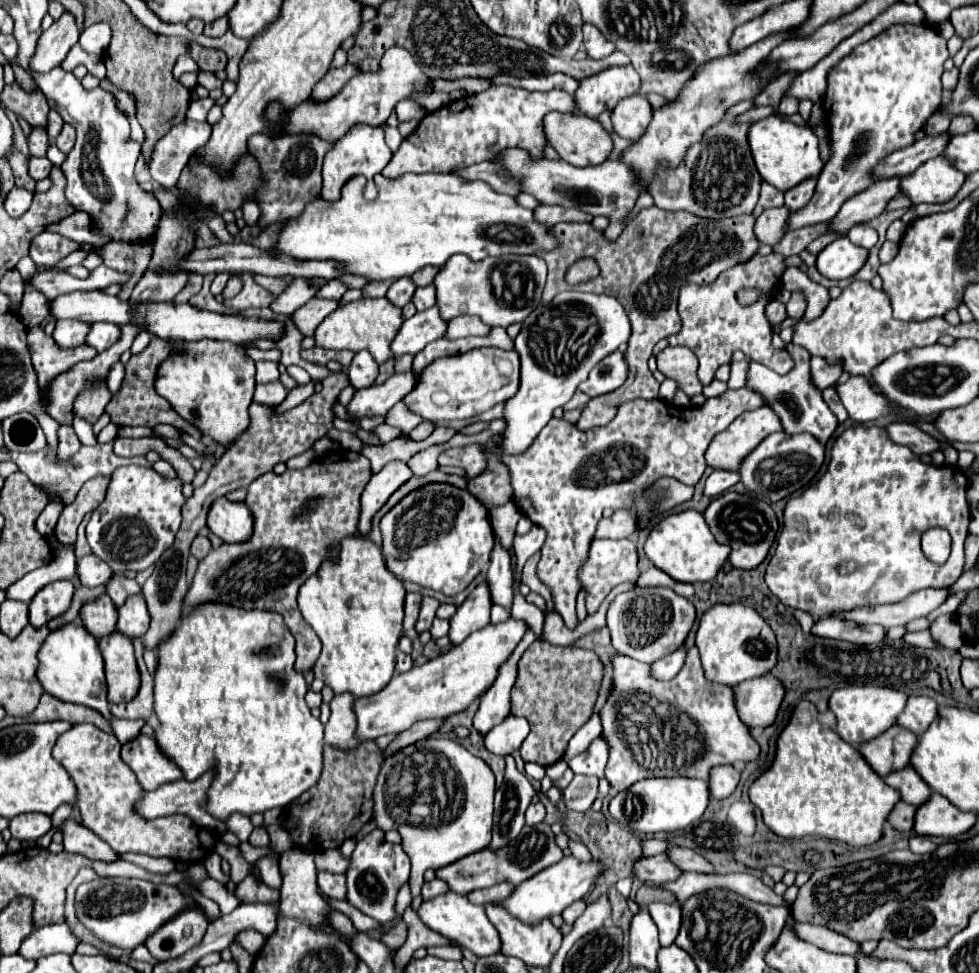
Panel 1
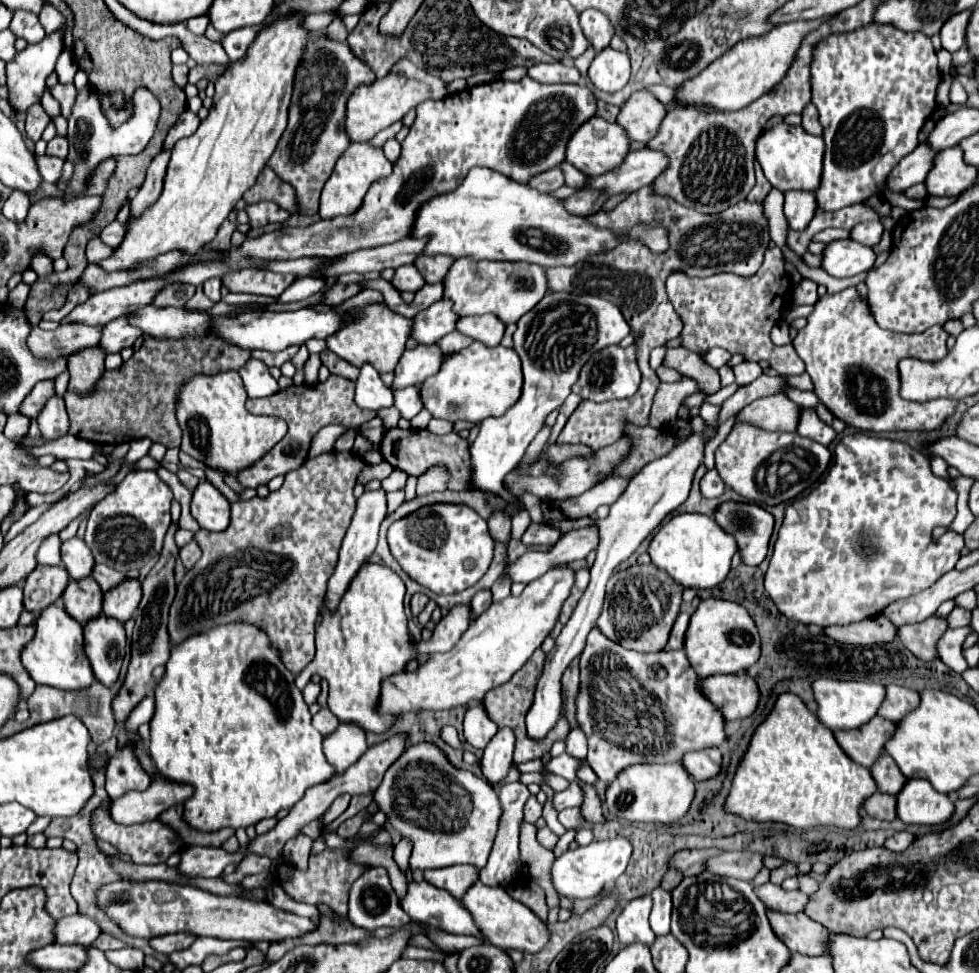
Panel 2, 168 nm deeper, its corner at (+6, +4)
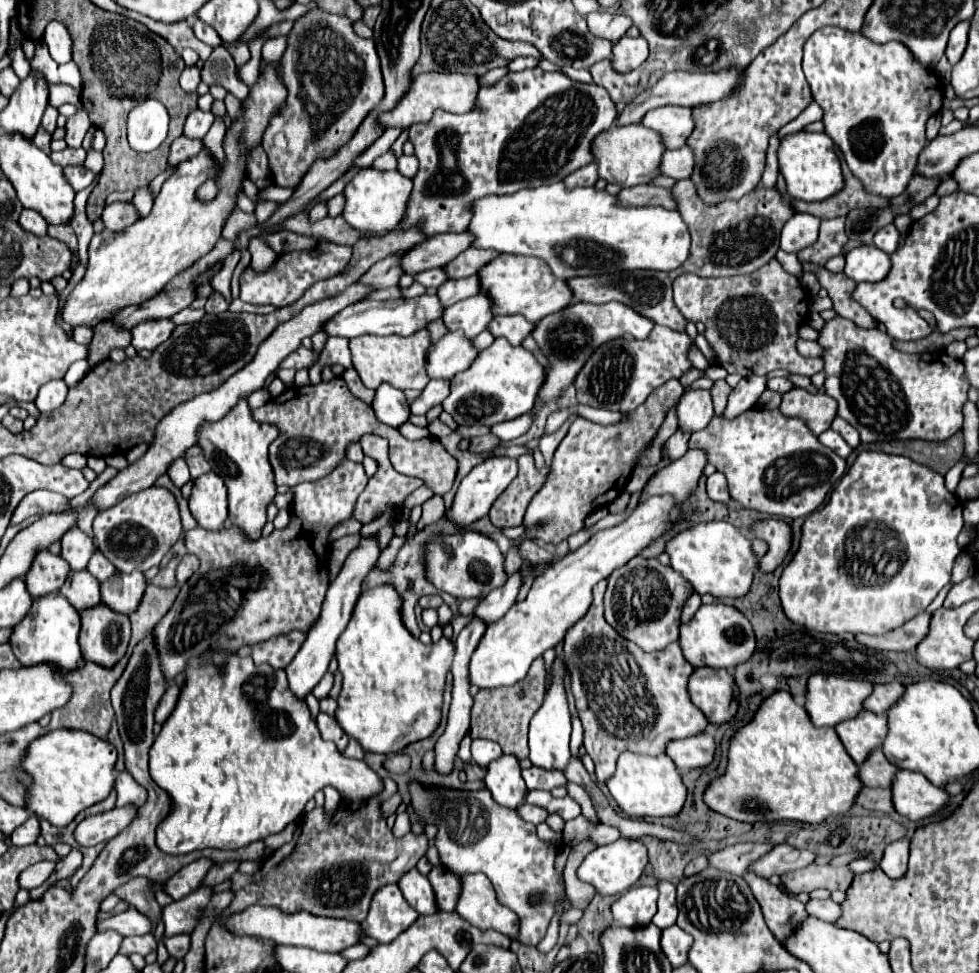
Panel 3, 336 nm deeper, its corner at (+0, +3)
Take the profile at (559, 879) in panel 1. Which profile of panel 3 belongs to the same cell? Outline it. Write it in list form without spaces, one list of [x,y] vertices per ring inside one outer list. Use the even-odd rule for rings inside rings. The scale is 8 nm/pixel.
[[[617,839],[615,843],[601,845],[593,849],[577,869],[577,877],[595,887],[599,895],[617,895],[629,889],[641,875],[643,867],[647,865],[647,849],[637,839]]]

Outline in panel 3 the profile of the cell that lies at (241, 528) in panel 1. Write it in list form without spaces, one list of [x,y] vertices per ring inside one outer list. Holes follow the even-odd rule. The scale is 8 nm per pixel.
[[[213,471],[195,479],[189,509],[203,529],[219,531],[227,521],[227,489],[223,479]]]

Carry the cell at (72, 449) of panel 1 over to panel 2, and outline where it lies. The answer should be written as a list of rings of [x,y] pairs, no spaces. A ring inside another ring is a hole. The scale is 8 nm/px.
[[[53,394],[45,402],[43,410],[39,412],[37,424],[39,424],[41,436],[47,438],[47,440],[57,440],[57,438],[65,436],[67,430],[69,430],[69,418],[67,418],[67,412],[65,412],[63,398]]]

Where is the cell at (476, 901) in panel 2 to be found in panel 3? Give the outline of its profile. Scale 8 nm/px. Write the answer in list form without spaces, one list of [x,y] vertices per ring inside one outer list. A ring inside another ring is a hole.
[[[465,875],[455,909],[473,927],[499,931],[509,939],[519,935],[519,917],[497,901],[497,893],[485,875]]]

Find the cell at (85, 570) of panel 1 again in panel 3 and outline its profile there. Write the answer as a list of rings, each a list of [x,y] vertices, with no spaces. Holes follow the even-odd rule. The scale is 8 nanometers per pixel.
[[[79,527],[69,529],[61,537],[61,557],[71,565],[73,571],[83,571],[95,551],[93,539],[87,537]]]

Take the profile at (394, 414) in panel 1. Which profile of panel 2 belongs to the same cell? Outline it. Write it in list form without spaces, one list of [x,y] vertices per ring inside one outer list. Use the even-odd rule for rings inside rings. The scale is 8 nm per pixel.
[[[409,386],[403,390],[395,390],[395,408],[403,418],[411,420],[423,410],[423,400],[419,398],[419,386]]]

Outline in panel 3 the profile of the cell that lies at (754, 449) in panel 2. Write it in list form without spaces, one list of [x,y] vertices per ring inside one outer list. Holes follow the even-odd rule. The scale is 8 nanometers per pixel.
[[[751,409],[733,421],[719,421],[715,425],[709,425],[705,431],[695,431],[689,439],[689,447],[703,447],[707,451],[709,463],[727,477],[729,493],[735,501],[739,501],[747,509],[777,517],[809,515],[825,501],[827,493],[839,483],[841,475],[845,473],[845,459],[841,459],[829,447],[821,445],[817,437],[809,433],[803,421],[785,417],[777,409]]]

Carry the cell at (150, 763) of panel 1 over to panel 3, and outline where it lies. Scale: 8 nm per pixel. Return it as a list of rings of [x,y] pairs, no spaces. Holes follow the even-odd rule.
[[[129,771],[117,773],[115,791],[117,791],[117,807],[129,805],[129,803],[141,807],[141,805],[147,801],[147,791],[145,791],[145,787],[141,787],[141,785],[129,775]]]

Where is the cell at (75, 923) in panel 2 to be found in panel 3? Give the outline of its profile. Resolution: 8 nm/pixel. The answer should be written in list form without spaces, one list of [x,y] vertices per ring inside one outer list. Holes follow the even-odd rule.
[[[127,909],[123,913],[117,915],[109,915],[107,919],[97,919],[97,933],[103,931],[115,931],[123,937],[127,935],[145,935],[149,933],[149,919],[145,915],[141,915],[137,909]]]

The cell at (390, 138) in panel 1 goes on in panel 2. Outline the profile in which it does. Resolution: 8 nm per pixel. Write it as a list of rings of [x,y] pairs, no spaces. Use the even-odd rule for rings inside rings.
[[[393,138],[393,140],[389,140],[389,142],[383,146],[383,152],[385,152],[385,156],[387,156],[391,162],[397,162],[397,160],[399,160],[399,154],[401,154],[401,144]]]

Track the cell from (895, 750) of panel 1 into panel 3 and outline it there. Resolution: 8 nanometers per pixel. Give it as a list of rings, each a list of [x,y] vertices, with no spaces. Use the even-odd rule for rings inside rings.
[[[863,711],[861,715],[857,715],[857,719],[849,719],[849,723],[839,723],[835,731],[851,759],[861,765],[869,757],[869,753],[885,741],[887,717]]]

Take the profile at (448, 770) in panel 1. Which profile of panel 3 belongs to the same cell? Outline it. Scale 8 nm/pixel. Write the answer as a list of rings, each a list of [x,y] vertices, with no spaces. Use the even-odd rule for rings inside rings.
[[[409,781],[409,797],[417,819],[425,825],[437,825],[435,847],[441,865],[459,875],[485,873],[497,891],[499,903],[519,915],[519,941],[537,945],[545,937],[555,913],[553,903],[563,895],[563,879],[553,869],[557,849],[541,841],[535,833],[535,825],[523,821],[515,809],[499,807],[487,789],[461,791]]]

